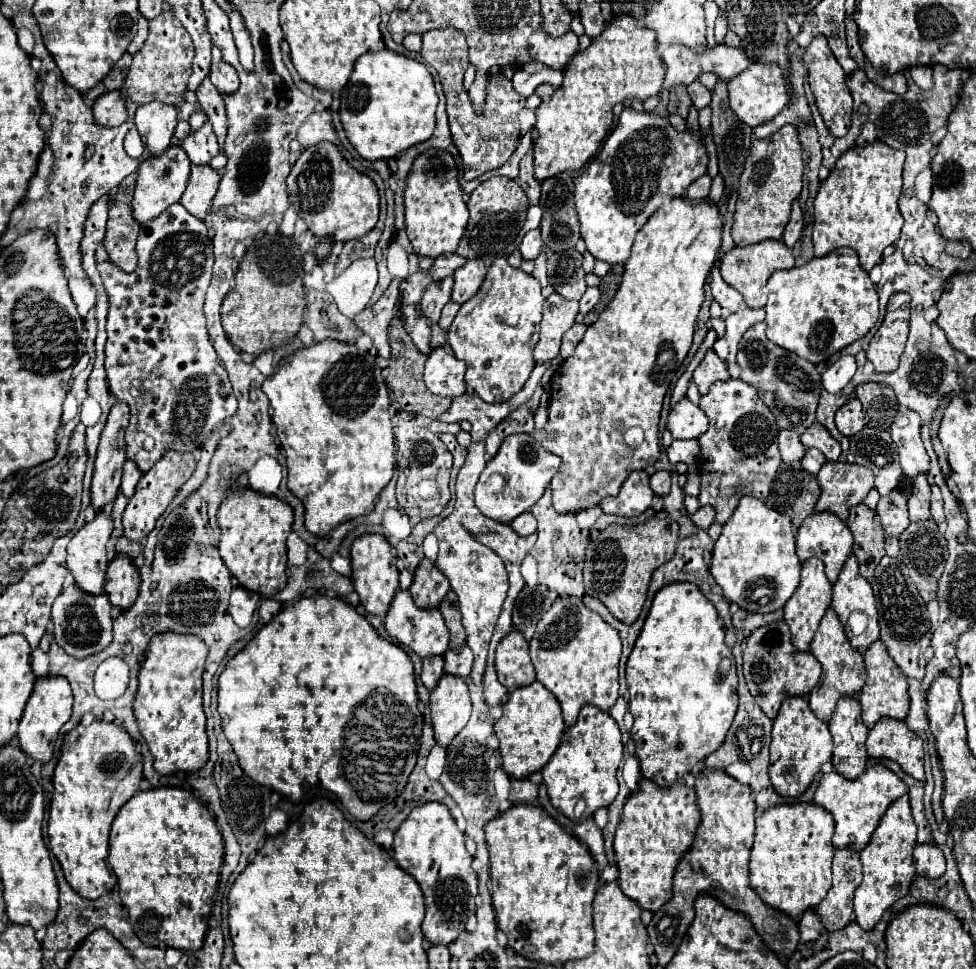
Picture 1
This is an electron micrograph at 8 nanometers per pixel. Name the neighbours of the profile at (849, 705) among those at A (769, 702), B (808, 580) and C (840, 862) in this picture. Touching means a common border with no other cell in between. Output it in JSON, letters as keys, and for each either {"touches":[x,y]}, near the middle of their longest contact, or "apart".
{"A":"apart","B":"apart","C":"apart"}

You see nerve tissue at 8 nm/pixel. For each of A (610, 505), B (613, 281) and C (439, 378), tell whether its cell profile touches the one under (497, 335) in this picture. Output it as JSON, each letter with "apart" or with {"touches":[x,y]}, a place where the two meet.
{"A":"apart","B":"apart","C":{"touches":[460,360]}}

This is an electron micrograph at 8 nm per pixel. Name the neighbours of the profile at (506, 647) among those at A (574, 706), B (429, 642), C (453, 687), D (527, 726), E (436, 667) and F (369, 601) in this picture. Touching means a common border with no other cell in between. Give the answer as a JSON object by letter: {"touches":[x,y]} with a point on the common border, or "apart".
{"A":{"touches":[531,660]},"B":"apart","C":"apart","D":{"touches":[522,685]},"E":"apart","F":"apart"}

